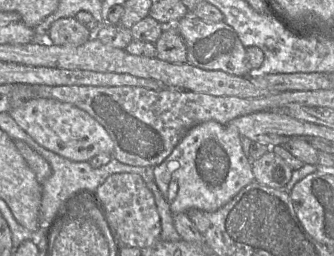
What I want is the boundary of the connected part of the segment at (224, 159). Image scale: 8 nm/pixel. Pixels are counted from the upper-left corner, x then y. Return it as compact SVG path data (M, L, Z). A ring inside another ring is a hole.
M207 121L193 127L159 165L153 167L157 186L167 200L173 214L190 209L213 212L231 201L243 188L255 181L252 162L244 154L242 136L234 126Z

